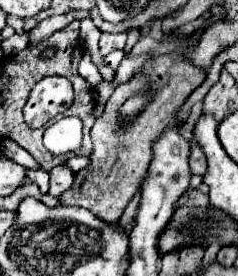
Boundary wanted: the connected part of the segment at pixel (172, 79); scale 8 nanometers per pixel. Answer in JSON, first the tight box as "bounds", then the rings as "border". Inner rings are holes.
{"bounds":[60,48,206,222],"border":[[[184,48],[162,54],[162,56],[152,56],[134,78],[128,82],[120,84],[110,100],[106,102],[104,114],[96,120],[94,128],[90,130],[92,136],[92,162],[88,168],[80,170],[74,176],[74,184],[70,190],[66,190],[60,200],[66,206],[80,206],[90,212],[94,212],[98,218],[106,222],[118,222],[126,204],[132,200],[134,192],[138,190],[144,174],[148,172],[150,160],[152,160],[152,146],[154,140],[158,140],[160,132],[170,126],[174,120],[174,114],[178,108],[184,104],[184,100],[204,82],[206,70],[194,66],[190,60],[184,58]],[[148,90],[152,92],[150,104],[140,112],[140,116],[132,120],[122,120],[120,116],[120,106],[126,102],[126,98]]]}

